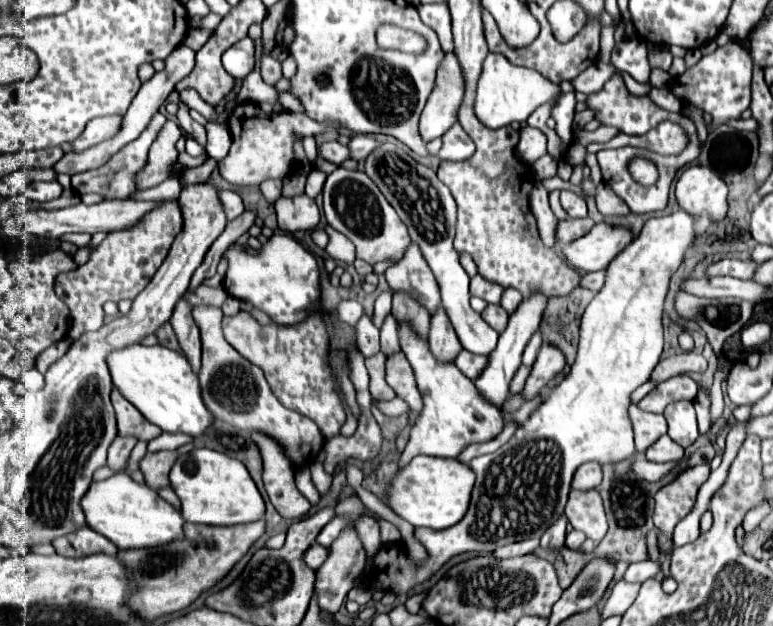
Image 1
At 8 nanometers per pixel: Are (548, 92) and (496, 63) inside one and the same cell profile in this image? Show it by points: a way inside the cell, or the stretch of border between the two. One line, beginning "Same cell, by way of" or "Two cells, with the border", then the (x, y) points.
Same cell, by way of (520, 84)

